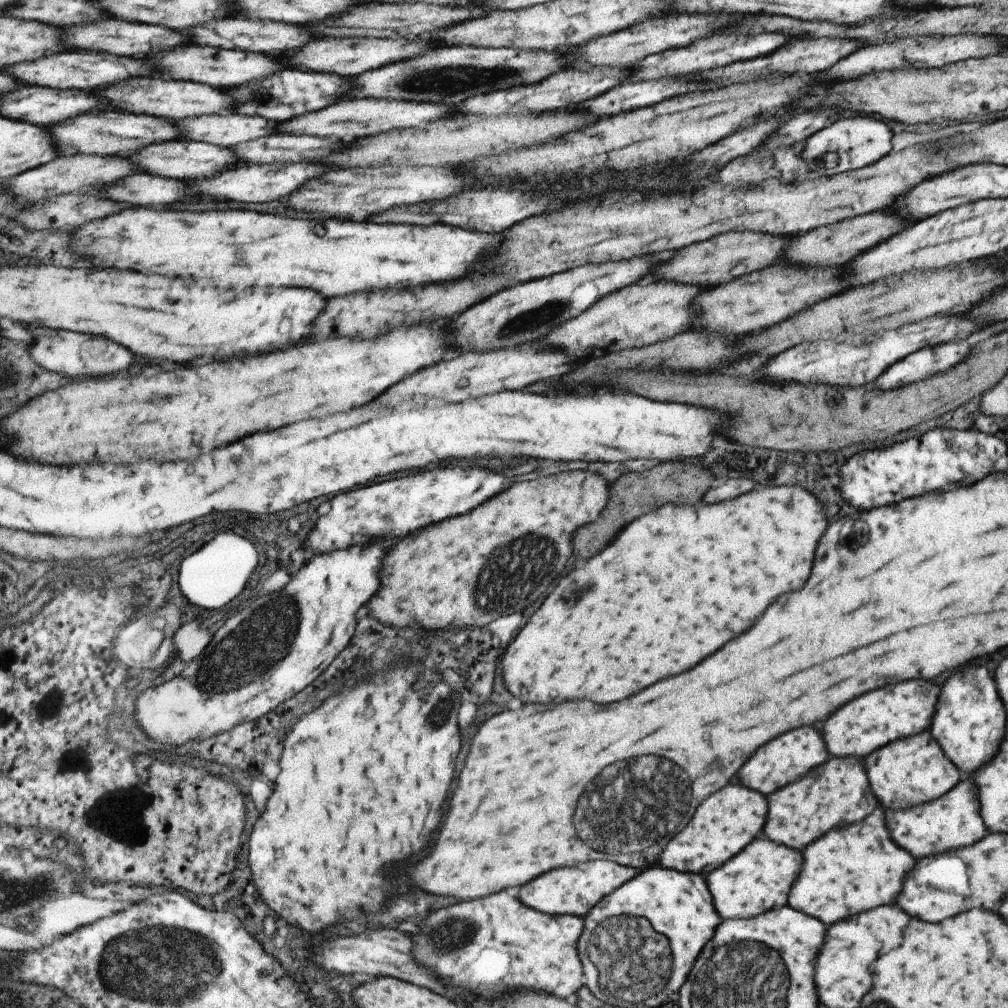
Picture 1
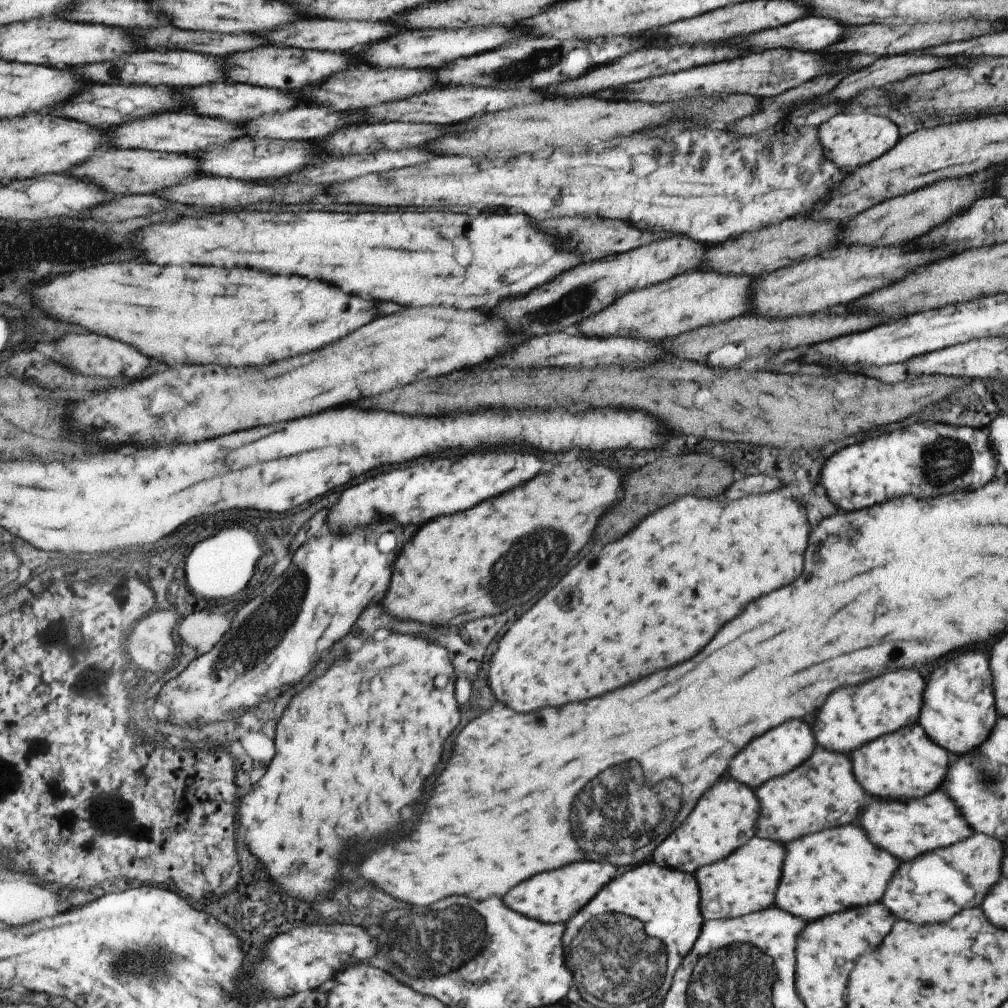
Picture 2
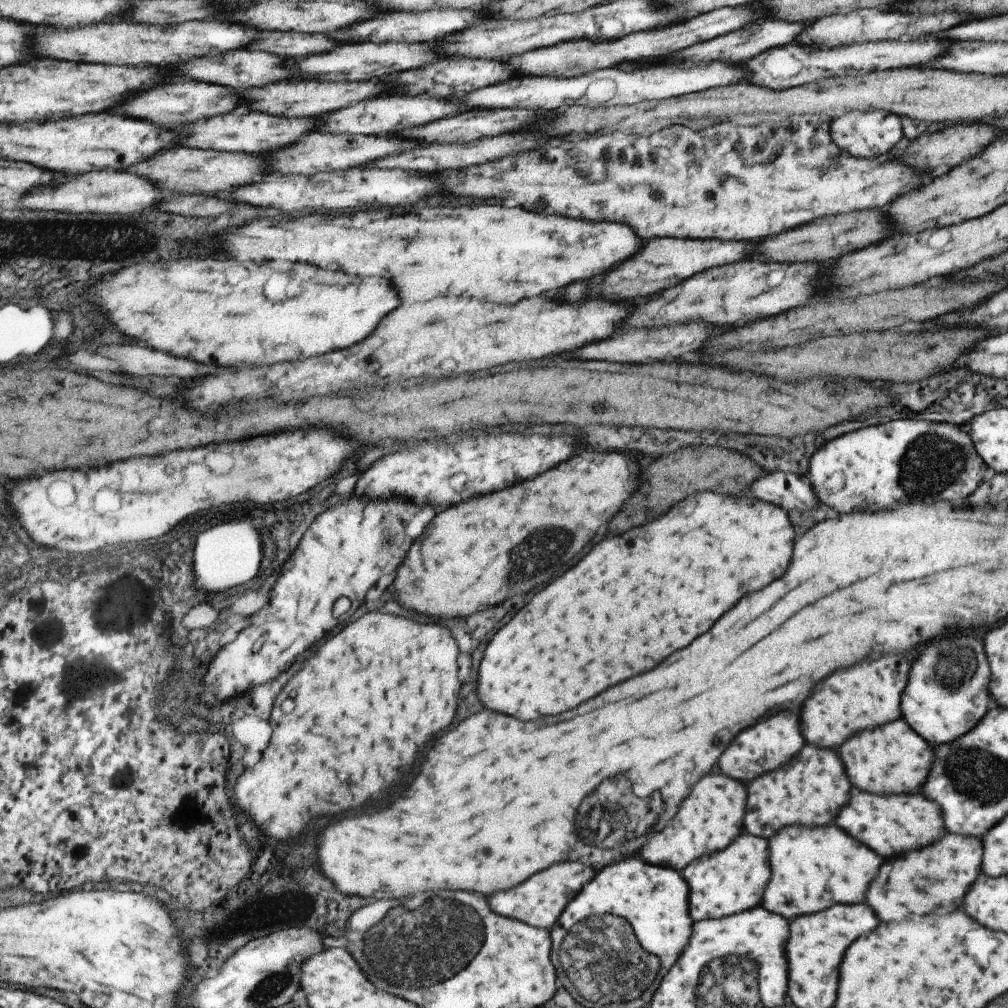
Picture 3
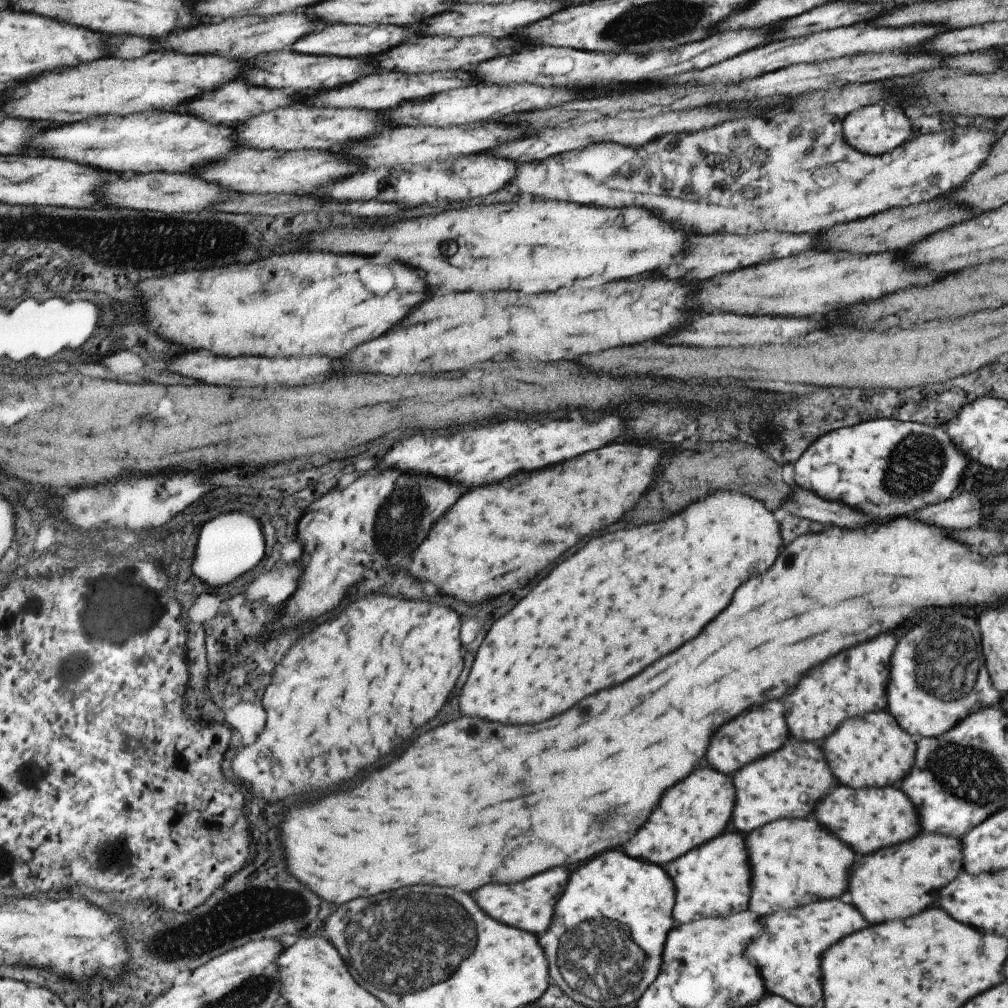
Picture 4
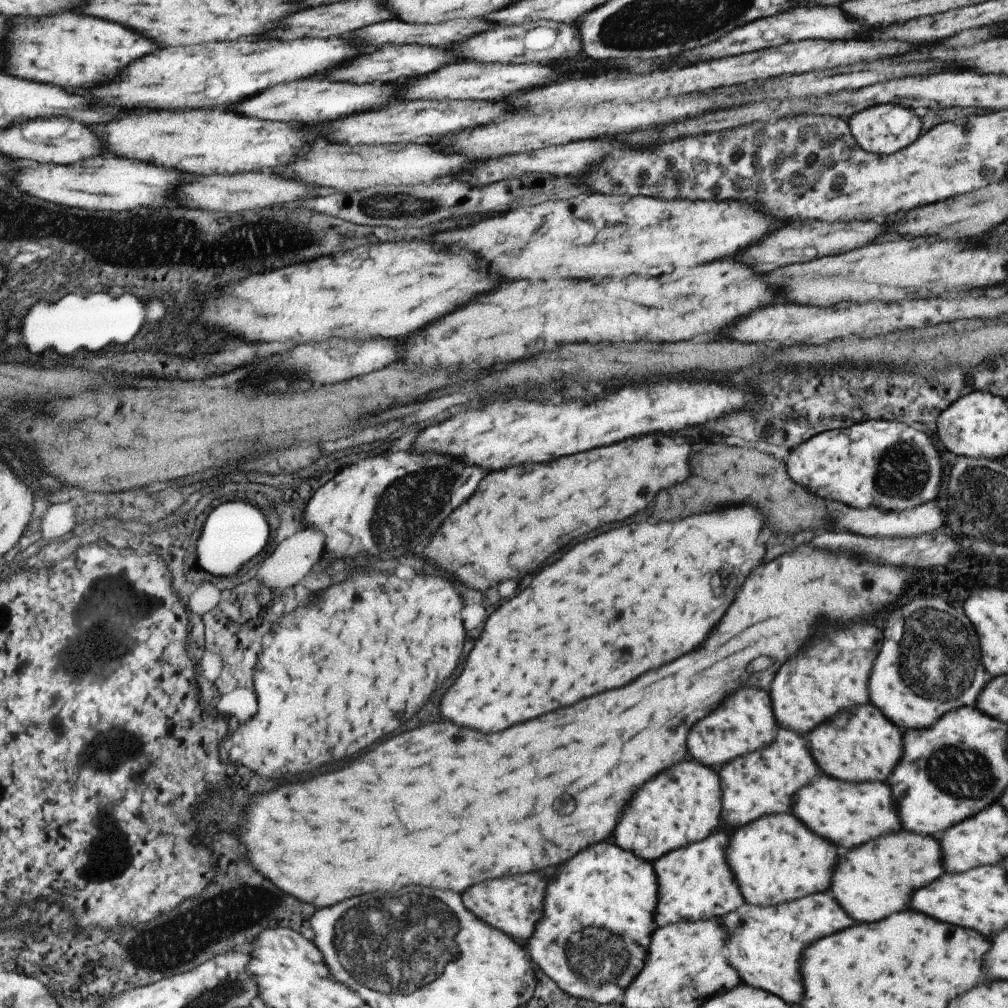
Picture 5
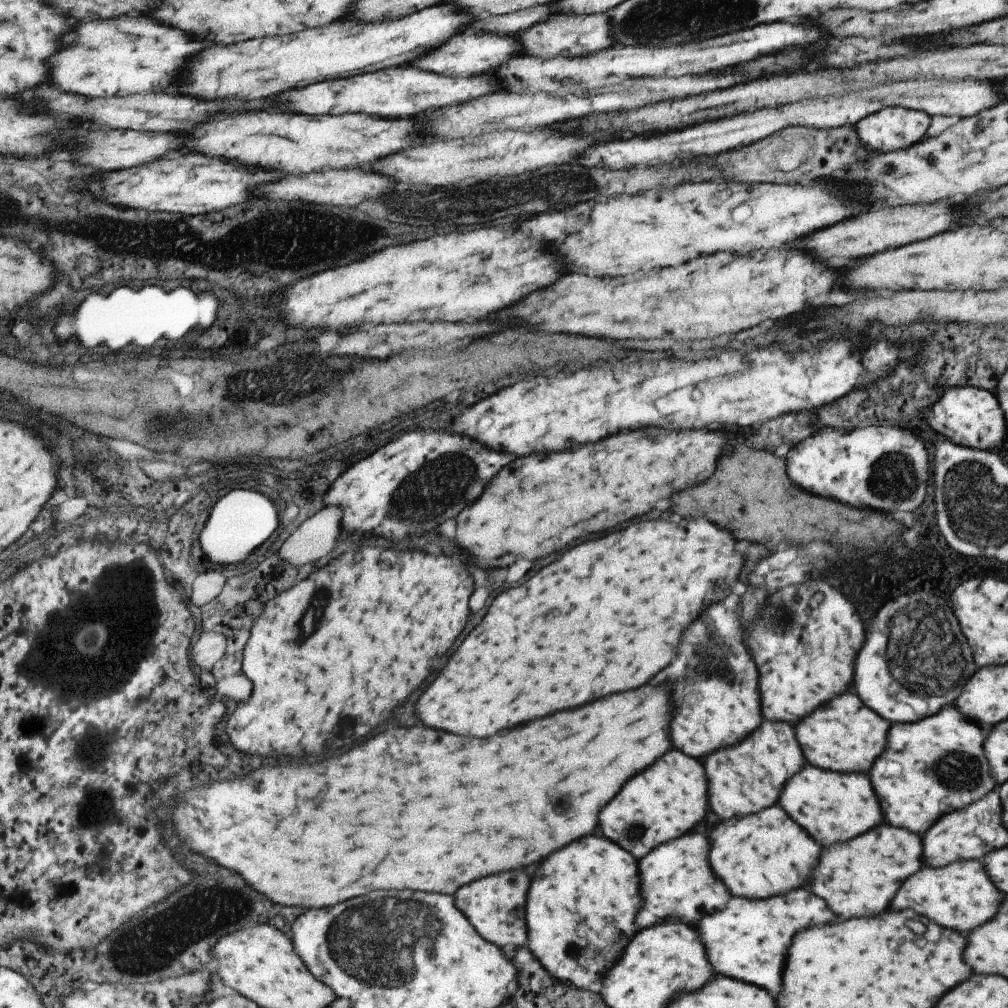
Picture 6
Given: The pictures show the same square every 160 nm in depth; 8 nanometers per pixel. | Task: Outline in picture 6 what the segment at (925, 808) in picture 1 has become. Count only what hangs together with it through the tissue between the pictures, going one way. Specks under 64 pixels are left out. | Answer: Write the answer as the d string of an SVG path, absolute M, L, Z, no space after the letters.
M803 766L799 774L787 780L777 802L795 824L799 824L821 846L851 840L881 822L881 808L869 780L863 774L823 772L813 766Z

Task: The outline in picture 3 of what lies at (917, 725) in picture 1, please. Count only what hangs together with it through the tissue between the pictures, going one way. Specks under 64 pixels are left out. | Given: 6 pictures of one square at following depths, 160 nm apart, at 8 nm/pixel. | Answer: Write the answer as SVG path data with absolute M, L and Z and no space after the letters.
M879 656L871 662L859 662L853 668L839 670L821 680L801 710L801 736L805 742L821 748L837 748L847 736L871 730L901 716L899 698L907 684L909 660L905 656Z

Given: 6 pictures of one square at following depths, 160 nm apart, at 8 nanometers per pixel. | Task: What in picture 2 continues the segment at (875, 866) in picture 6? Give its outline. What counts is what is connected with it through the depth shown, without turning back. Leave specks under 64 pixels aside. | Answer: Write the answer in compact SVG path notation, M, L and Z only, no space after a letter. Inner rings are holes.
M975 833L966 839L949 845L949 848L935 850L937 856L945 856L945 860L953 869L965 874L967 882L973 888L975 896L971 898L969 906L979 906L981 900L989 890L1001 878L1001 861L1004 855L1003 840L999 840L983 833ZM911 862L899 864L897 872L893 874L881 898L881 902L895 918L903 918L915 924L933 924L933 922L945 922L961 910L951 900L941 900L939 904L933 904L933 900L927 896L915 896L913 882L907 876L909 864Z

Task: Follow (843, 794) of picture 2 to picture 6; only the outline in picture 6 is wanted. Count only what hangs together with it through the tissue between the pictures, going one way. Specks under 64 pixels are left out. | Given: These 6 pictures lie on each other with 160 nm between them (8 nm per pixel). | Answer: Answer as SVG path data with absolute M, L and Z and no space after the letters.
M763 719L759 728L751 736L747 736L743 742L735 744L733 748L717 750L703 758L703 768L705 768L705 776L707 776L707 784L709 784L709 806L715 812L715 816L721 820L739 818L745 814L753 814L759 808L767 808L767 806L775 804L779 790L783 788L787 778L791 778L793 774L799 772L801 764L803 764L803 756L797 746L793 728L783 721Z

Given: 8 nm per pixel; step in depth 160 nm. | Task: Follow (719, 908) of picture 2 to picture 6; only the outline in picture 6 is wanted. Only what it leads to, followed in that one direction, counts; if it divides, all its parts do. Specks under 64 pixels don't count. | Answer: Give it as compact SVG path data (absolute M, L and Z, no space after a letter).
M687 834L673 842L653 848L645 858L637 862L641 872L641 896L643 906L635 916L639 928L655 926L661 922L695 922L699 916L721 908L731 896L727 888L709 870L709 842L701 834Z

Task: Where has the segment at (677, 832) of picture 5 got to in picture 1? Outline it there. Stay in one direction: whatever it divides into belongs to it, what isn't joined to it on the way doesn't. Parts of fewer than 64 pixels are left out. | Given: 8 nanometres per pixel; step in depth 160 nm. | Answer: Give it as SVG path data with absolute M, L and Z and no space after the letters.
M727 784L696 806L685 827L663 847L657 865L679 872L707 874L743 850L759 834L765 824L765 812L767 804L761 793L739 784Z

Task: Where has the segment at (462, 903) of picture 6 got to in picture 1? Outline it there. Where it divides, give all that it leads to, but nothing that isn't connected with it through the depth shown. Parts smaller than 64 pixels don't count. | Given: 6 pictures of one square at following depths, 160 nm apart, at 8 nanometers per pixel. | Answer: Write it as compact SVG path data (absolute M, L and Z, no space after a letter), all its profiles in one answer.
M592 860L577 866L555 868L551 872L545 872L537 876L535 880L527 882L515 890L520 903L529 908L548 915L573 915L584 917L590 908L599 902L603 896L607 896L624 882L639 874L639 870L633 867L626 867L609 860Z

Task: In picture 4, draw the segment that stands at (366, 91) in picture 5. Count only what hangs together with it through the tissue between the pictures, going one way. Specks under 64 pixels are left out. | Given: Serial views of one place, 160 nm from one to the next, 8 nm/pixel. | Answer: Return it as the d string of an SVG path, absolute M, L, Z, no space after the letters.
M231 82L231 84L223 84L223 88L215 88L215 92L205 92L203 96L199 96L199 100L191 100L189 114L195 116L203 116L203 120L211 120L215 124L235 124L241 120L247 120L255 114L263 114L263 112L271 112L277 108L285 108L291 106L293 102L297 102L297 96L289 96L287 92L281 90L269 90L269 88L257 88L257 86L249 86L245 82Z

